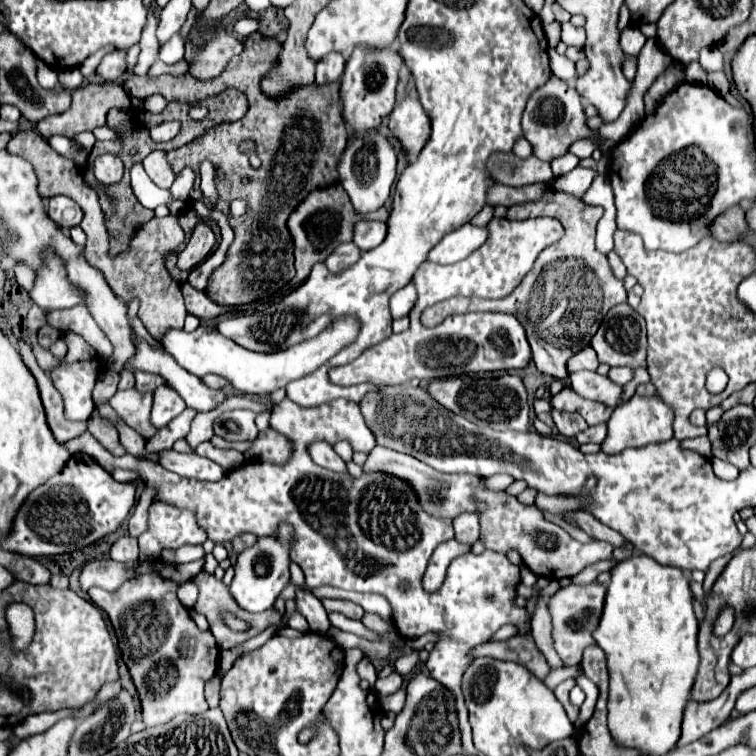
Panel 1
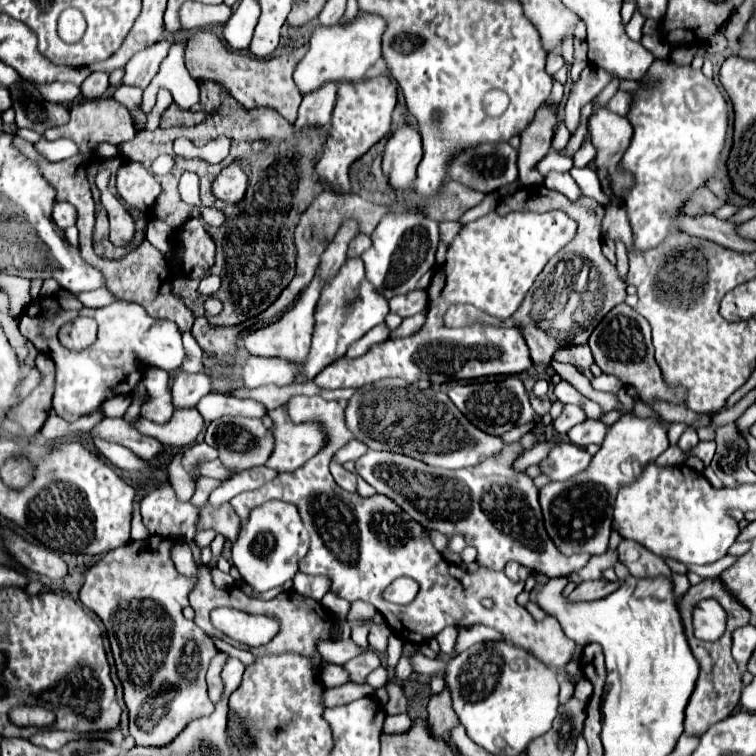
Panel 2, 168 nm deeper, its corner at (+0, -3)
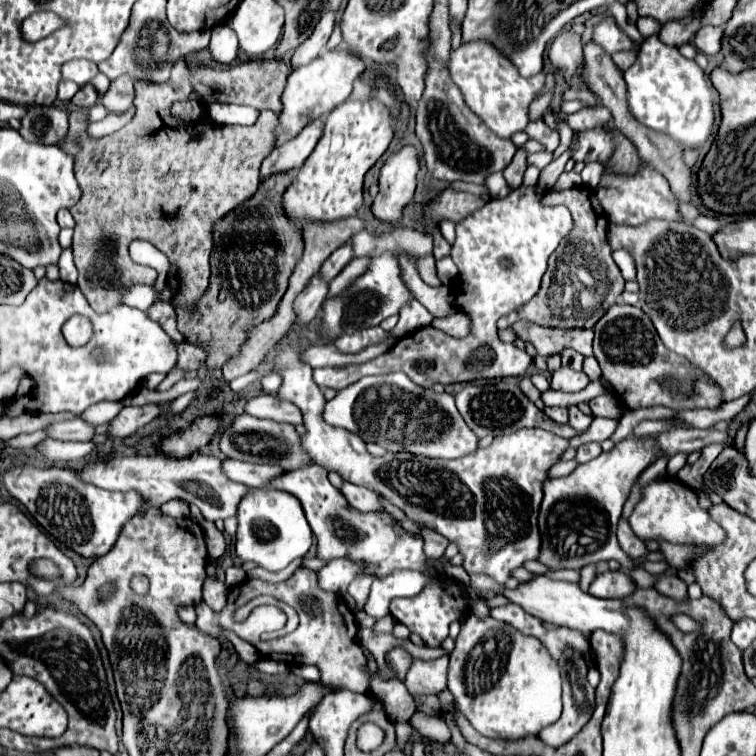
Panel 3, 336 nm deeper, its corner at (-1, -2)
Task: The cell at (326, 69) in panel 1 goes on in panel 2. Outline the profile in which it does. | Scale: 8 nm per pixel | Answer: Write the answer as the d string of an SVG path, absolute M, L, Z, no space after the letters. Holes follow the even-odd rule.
M329 80L321 88L303 96L299 106L299 116L295 120L297 130L311 130L311 128L327 128L331 122L333 104L337 98L337 82Z

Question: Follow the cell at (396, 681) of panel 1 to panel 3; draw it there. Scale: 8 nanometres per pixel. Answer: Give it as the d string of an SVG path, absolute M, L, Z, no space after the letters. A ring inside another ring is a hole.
M448 655L432 661L414 659L404 681L408 691L412 695L438 695L440 691L444 691L448 687L448 659Z

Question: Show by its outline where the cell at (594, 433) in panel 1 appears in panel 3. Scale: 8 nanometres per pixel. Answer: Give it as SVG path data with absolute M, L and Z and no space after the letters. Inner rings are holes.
M570 405L568 411L570 411L570 421L568 421L568 423L570 423L574 429L578 429L578 431L586 431L586 429L590 427L592 417L584 415L576 405Z

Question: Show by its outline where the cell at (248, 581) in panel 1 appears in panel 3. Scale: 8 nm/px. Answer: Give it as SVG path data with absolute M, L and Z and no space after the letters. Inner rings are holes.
M250 489L238 503L236 555L242 561L254 561L268 571L280 571L296 557L304 557L312 545L312 531L300 501L280 489Z

